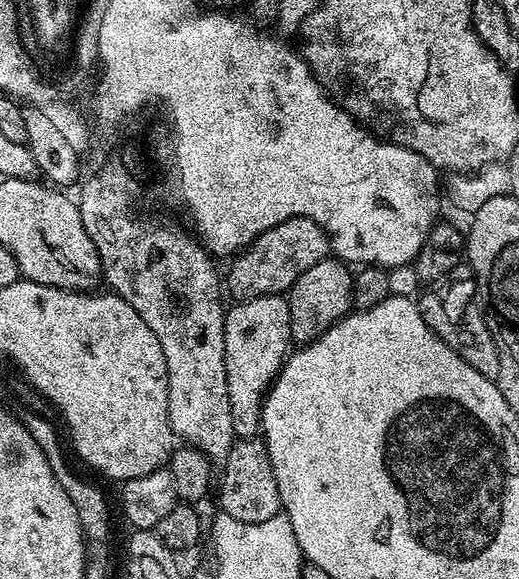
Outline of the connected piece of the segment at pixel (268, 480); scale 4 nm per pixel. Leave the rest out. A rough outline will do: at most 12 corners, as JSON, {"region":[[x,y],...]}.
{"region":[[240,438],[221,463],[219,507],[257,523],[281,513],[267,445]]}

